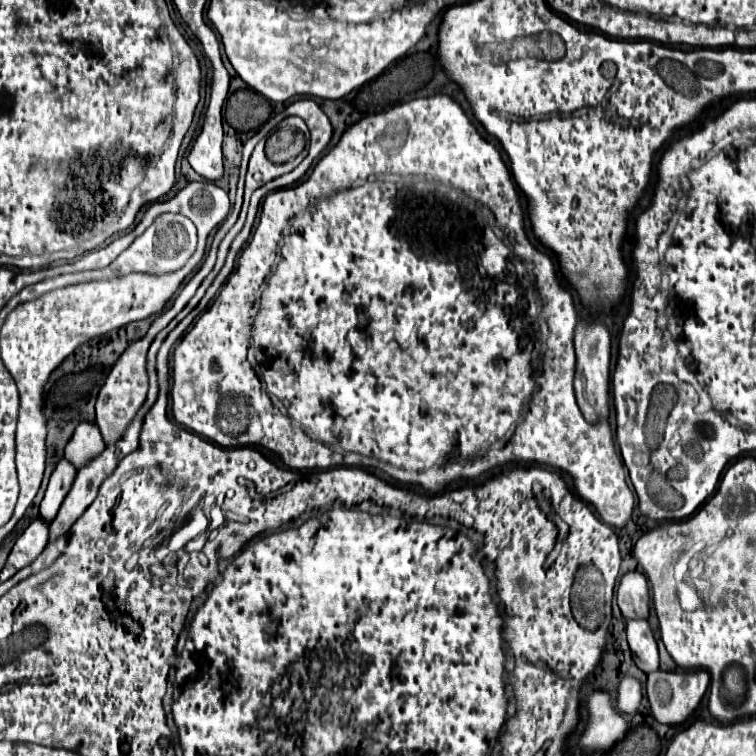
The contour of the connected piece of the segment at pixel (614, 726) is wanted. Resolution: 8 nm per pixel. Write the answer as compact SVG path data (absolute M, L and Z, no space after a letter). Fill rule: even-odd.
M594 690L588 696L588 712L588 726L580 738L582 748L606 752L624 738L628 724L624 716L612 706L608 692Z

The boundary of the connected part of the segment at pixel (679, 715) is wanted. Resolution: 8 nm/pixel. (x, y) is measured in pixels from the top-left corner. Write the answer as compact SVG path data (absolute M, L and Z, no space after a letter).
M656 670L648 674L646 682L646 694L650 700L650 710L656 722L676 726L686 722L686 718L696 710L700 704L706 688L708 688L708 674L704 670L694 670L694 672L662 672Z

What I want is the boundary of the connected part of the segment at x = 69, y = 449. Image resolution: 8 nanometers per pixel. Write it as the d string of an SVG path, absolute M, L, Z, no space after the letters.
M82 422L74 430L72 440L66 444L64 458L76 470L80 470L84 464L88 464L88 460L92 460L92 456L98 456L102 450L104 450L104 442L102 442L98 426L90 422Z

